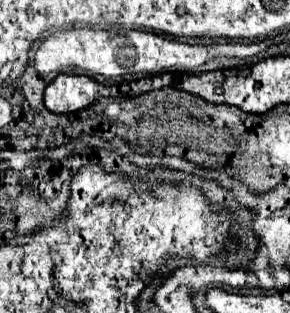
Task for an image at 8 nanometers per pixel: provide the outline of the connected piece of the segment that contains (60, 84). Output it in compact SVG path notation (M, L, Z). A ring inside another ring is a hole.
M58 75L44 91L44 105L56 115L78 113L102 97L112 97L112 89L84 75Z

